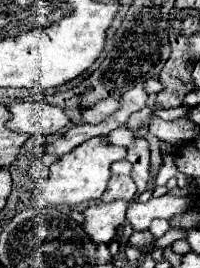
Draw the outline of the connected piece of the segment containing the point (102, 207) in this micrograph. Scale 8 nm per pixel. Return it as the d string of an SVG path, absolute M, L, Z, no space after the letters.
M110 202L110 204L94 204L84 210L86 224L84 230L92 238L94 244L108 244L114 238L118 226L126 222L128 202Z

